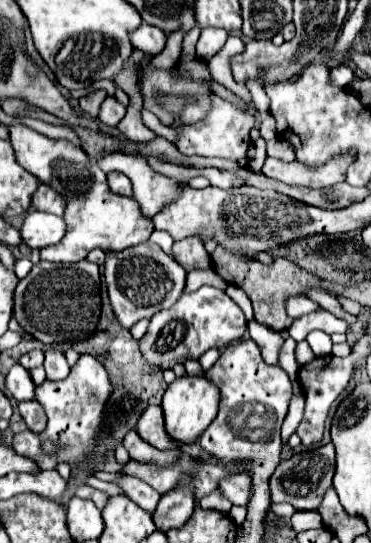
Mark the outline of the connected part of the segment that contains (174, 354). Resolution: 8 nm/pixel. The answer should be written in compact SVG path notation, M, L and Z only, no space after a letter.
M202 286L196 292L180 296L172 308L152 316L148 332L140 338L140 352L148 364L152 364L152 368L164 372L172 370L174 364L184 364L192 358L198 360L210 348L226 348L232 342L242 340L244 332L244 314L226 296L226 292L212 286Z

